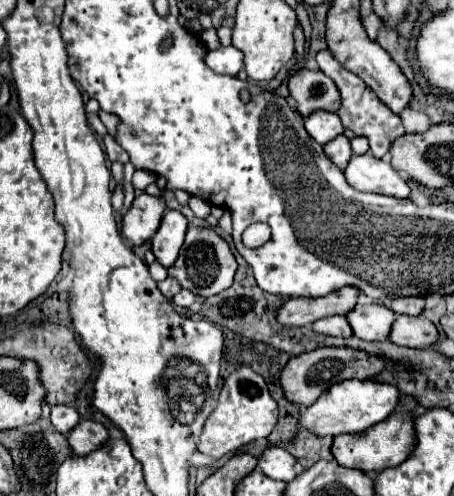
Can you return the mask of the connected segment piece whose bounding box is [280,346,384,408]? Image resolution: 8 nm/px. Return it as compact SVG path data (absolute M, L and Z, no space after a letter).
M320 346L312 352L304 352L296 358L290 358L288 364L280 372L280 384L288 402L298 404L302 408L314 404L318 396L336 382L348 378L372 378L384 368L384 360L380 356L368 356L366 352L352 350L352 348L334 348L334 346Z

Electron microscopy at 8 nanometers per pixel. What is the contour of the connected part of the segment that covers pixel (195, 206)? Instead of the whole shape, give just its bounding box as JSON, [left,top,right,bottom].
[188,196,210,218]

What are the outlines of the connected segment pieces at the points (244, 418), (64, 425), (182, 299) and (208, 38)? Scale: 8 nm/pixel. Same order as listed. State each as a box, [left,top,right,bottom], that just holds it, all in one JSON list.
[[198,366,278,460],[50,404,80,434],[172,290,196,308],[202,28,222,50]]

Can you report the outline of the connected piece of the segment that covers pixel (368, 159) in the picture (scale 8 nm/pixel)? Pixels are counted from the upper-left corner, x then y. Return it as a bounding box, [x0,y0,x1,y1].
[344,154,410,198]

